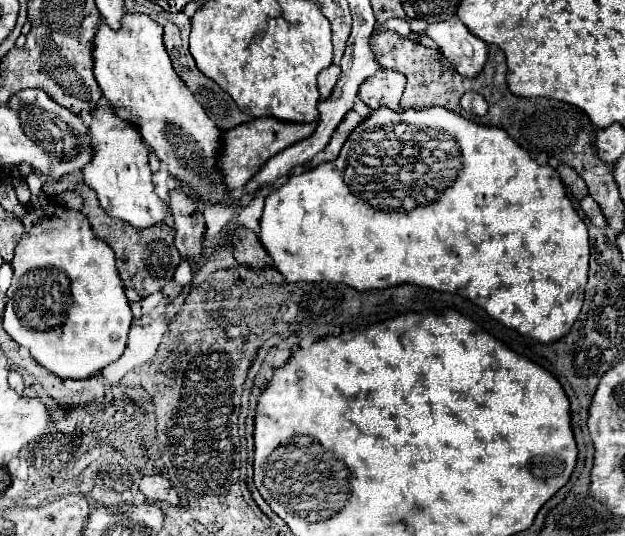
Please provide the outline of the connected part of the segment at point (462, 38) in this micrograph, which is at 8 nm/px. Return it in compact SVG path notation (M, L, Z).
M460 20L430 24L420 32L410 32L406 38L420 42L422 36L432 38L442 48L444 58L460 72L460 76L474 78L482 72L488 58L488 44L470 34Z

